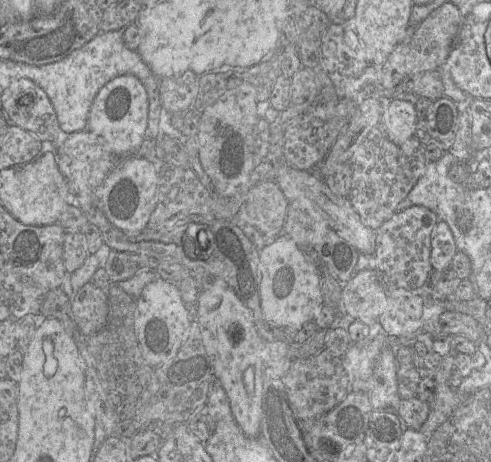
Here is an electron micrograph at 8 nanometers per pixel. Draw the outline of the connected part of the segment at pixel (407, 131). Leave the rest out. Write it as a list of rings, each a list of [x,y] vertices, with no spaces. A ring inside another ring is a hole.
[[[392,99],[384,105],[380,126],[391,141],[401,145],[414,136],[417,120],[415,104]]]

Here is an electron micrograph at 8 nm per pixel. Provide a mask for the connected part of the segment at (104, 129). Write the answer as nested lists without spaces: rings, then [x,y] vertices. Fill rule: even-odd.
[[[117,76],[98,91],[89,112],[87,129],[98,136],[115,157],[134,155],[147,137],[147,127],[148,96],[137,77]]]

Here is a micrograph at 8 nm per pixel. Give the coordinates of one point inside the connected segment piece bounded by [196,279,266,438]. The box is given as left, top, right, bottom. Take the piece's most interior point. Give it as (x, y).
(237, 352)

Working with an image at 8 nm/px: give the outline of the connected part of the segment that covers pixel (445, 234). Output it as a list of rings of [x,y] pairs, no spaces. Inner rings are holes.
[[[438,221],[431,234],[430,264],[432,270],[448,269],[457,250],[449,226],[444,221]]]

